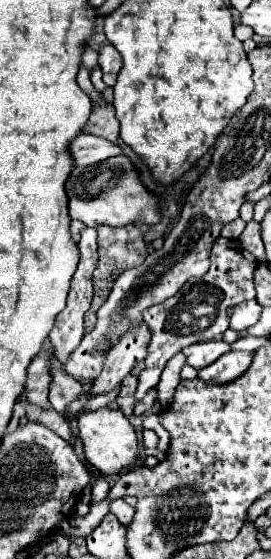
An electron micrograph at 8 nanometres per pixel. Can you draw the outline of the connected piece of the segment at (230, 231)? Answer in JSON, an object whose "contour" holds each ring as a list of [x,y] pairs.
{"contour":[[[238,218],[235,222],[231,222],[231,224],[227,224],[225,228],[223,228],[223,232],[221,232],[221,236],[225,236],[225,238],[238,238],[239,234],[243,232],[245,228],[245,222]]]}

